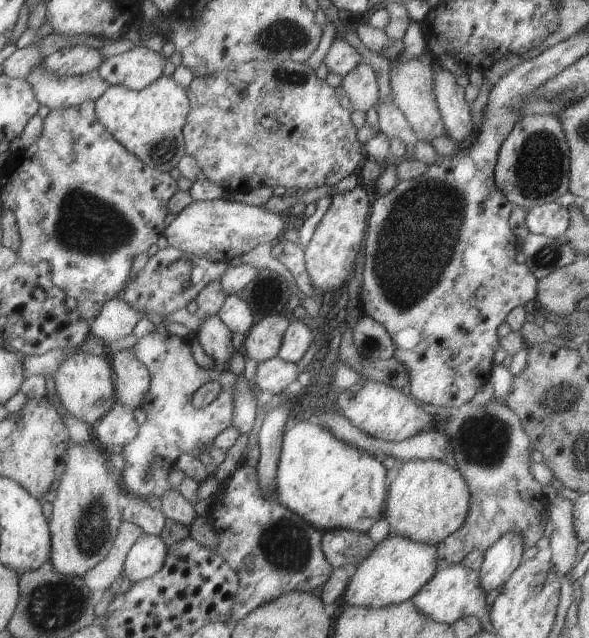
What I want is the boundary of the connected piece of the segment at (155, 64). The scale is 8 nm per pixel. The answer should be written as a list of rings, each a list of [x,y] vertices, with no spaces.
[[[135,47],[123,54],[106,57],[99,74],[109,85],[123,85],[131,90],[141,90],[163,75],[168,60],[163,54],[148,47]]]

